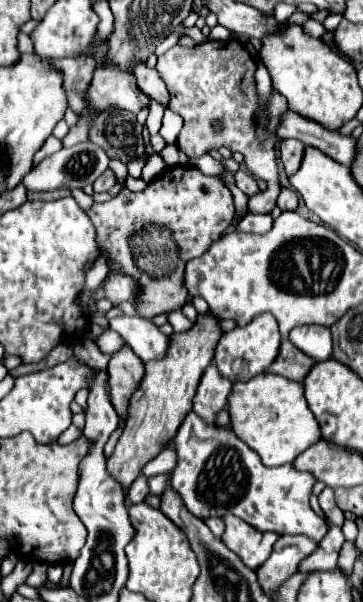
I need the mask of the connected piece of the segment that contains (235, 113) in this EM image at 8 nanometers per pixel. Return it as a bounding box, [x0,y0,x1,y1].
[156,40,288,214]

